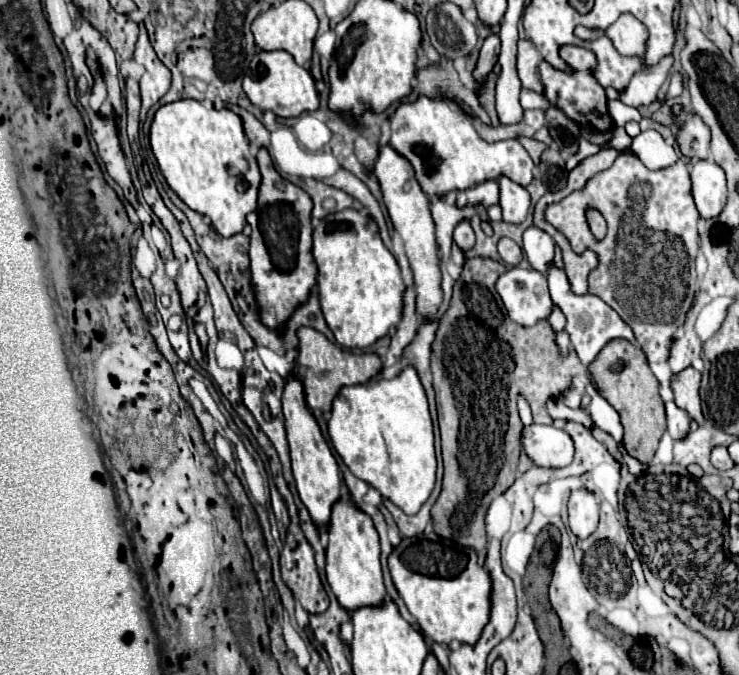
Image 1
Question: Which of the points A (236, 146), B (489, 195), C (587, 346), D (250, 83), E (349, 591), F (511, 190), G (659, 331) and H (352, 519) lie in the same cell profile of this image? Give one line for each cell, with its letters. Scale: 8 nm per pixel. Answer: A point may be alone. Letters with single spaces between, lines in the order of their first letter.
A
B
C
D
E H
F
G

